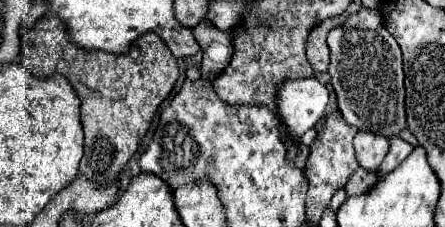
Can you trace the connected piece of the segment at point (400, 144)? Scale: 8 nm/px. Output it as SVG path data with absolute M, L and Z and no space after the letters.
M391 137L389 139L391 141L391 151L387 153L387 157L383 159L383 171L391 171L391 169L395 169L405 157L409 157L411 153L413 153L413 145L409 145L407 141L403 141L401 137Z

